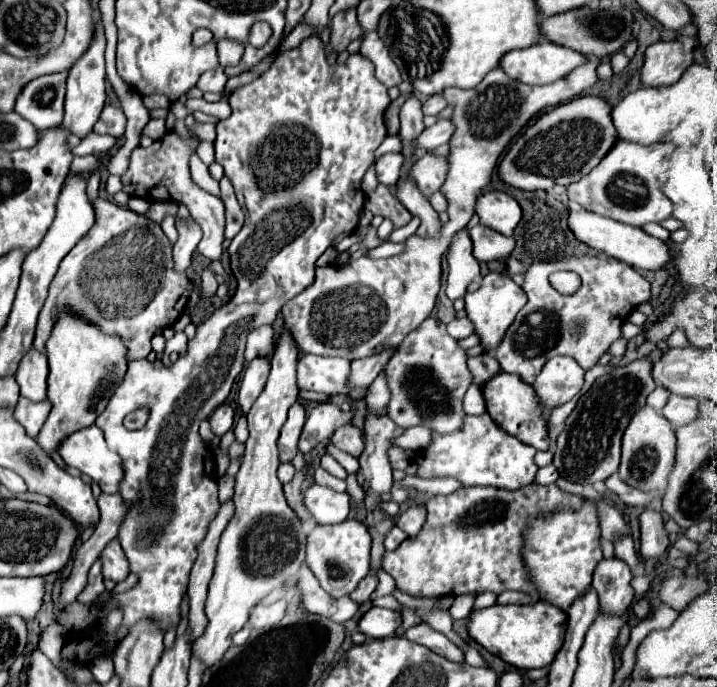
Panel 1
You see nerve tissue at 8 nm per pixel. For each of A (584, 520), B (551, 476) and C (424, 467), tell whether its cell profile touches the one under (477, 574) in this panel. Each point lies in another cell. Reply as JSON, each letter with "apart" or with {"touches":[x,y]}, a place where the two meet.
{"A":{"touches":[524,541]},"B":{"touches":[543,484]},"C":{"touches":[498,487]}}

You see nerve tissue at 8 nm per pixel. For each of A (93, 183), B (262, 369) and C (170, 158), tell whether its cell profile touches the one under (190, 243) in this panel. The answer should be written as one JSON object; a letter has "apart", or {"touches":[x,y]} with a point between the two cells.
{"A":"apart","B":"apart","C":{"touches":[200,228]}}

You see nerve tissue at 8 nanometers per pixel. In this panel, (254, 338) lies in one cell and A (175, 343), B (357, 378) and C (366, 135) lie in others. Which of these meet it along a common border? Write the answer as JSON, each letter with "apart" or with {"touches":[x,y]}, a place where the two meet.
{"A":"apart","B":"apart","C":{"touches":[247,336]}}

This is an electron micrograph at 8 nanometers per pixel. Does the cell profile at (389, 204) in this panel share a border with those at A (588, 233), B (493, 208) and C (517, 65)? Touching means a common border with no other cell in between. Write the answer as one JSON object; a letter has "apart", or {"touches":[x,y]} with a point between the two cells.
{"A":"apart","B":"apart","C":"apart"}

